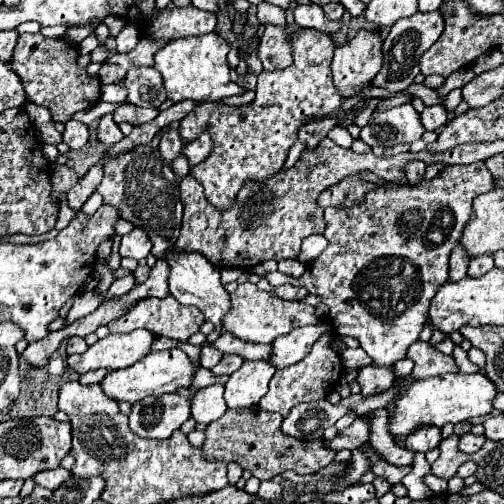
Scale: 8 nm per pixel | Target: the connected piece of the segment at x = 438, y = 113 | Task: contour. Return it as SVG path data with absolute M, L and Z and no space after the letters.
M436 104L436 106L428 106L422 114L420 114L420 122L426 128L426 132L434 132L438 128L442 128L448 122L448 114L446 108Z

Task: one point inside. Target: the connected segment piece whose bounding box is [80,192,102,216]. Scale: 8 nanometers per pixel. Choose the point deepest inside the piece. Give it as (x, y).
(94, 202)

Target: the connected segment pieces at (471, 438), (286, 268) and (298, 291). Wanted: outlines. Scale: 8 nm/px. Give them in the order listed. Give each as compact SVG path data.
M462 434L458 440L458 450L462 450L464 454L474 454L476 450L482 448L482 444L486 442L484 436L474 436L474 434Z
M280 260L280 262L278 262L278 270L280 270L282 274L300 278L300 276L304 274L304 264L298 262L298 260Z
M286 284L286 286L278 286L278 288L274 290L274 294L276 294L278 298L282 298L282 300L304 300L304 298L308 296L308 290Z

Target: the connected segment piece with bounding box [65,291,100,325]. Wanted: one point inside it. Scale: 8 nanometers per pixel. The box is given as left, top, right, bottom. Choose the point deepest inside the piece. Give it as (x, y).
(87, 302)

